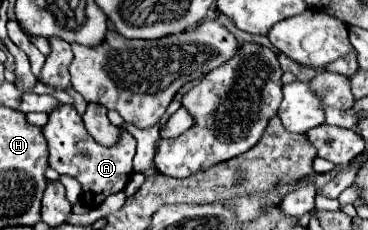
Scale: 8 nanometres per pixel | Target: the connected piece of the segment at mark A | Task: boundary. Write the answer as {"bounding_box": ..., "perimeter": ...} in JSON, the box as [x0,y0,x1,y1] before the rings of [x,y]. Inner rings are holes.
{"bounding_box":[42,103,136,203],"perimeter":[[[60,103],[48,113],[48,123],[42,127],[42,133],[50,149],[50,167],[80,181],[84,203],[98,203],[98,199],[118,193],[126,187],[132,175],[132,157],[136,153],[136,139],[128,131],[122,131],[112,147],[104,147],[96,143],[92,135],[88,135],[78,111],[72,105]]]}

